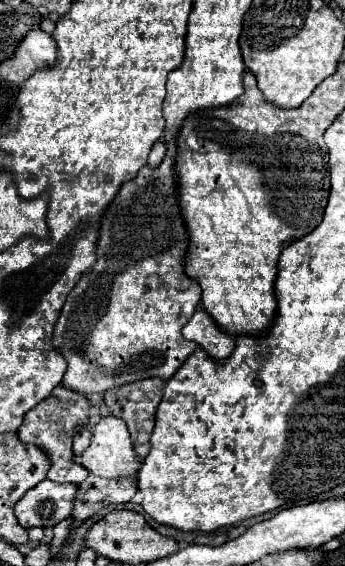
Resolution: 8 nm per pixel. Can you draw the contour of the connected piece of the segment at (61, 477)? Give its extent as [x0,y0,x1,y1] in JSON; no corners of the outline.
[17,388,91,484]

